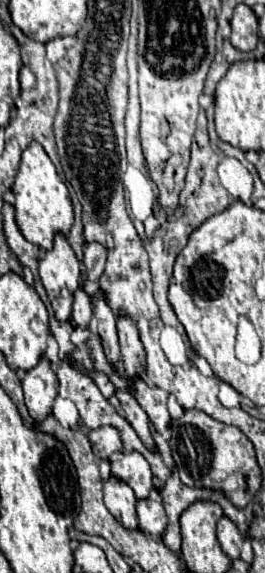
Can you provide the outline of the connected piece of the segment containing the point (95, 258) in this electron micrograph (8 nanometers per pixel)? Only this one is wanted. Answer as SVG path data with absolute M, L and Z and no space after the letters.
M88 243L86 245L84 265L88 267L90 281L98 281L98 277L102 275L104 267L106 267L106 259L108 259L108 251L106 251L106 247L102 247L102 243Z

